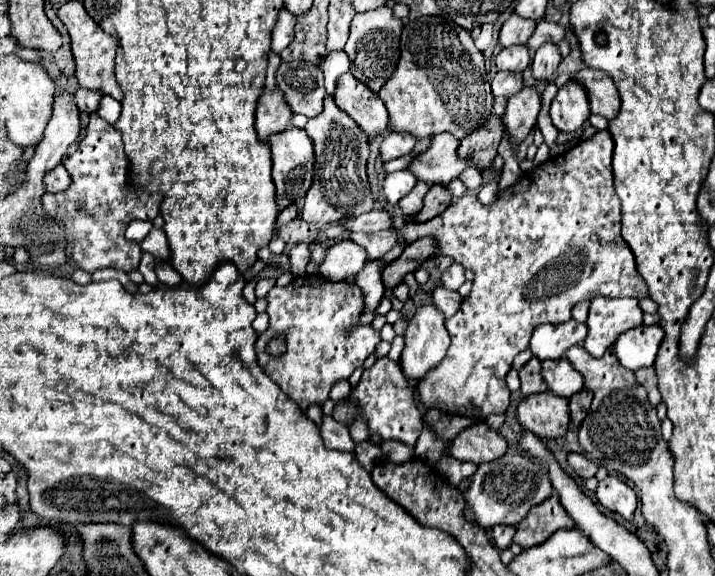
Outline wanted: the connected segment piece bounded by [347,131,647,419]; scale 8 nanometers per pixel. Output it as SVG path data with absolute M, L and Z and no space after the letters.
M597 131L591 139L585 139L585 141L579 141L575 147L571 147L565 155L559 155L555 157L557 161L545 161L541 163L539 167L535 167L533 171L529 173L523 173L519 177L519 181L503 191L497 193L497 199L489 205L483 205L475 193L465 193L463 197L455 199L441 215L425 221L425 223L411 223L411 225L405 225L403 229L389 229L389 231L377 231L377 233L347 233L347 239L361 245L365 251L367 251L367 259L369 261L375 261L375 259L381 259L395 243L397 243L397 235L403 235L407 241L415 241L423 235L433 235L439 243L437 247L437 255L439 253L445 253L449 257L453 257L457 263L461 263L465 269L473 269L475 271L475 281L473 281L473 291L471 295L461 303L459 311L449 317L445 321L445 327L449 331L449 337L451 337L451 345L447 349L447 355L445 359L433 369L429 371L417 385L419 389L419 399L421 403L431 409L431 407L437 407L445 413L461 413L461 415L477 415L481 419L485 419L487 415L491 413L501 413L501 411L507 411L509 407L509 389L505 385L505 375L509 373L511 369L511 363L515 359L517 353L521 353L523 349L529 347L529 339L531 339L531 333L537 325L541 323L565 323L571 319L571 309L579 303L579 301L585 301L585 299L593 299L593 297L635 297L635 299L645 299L647 297L647 285L645 281L641 279L641 275L637 273L635 269L635 255L631 251L631 247L625 243L625 239L621 237L621 205L619 205L619 197L615 193L615 187L613 187L613 169L611 169L611 155L613 155L613 139L609 135L609 131Z

